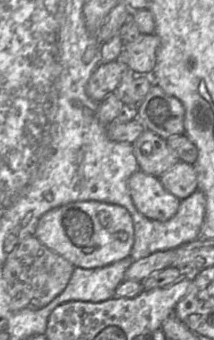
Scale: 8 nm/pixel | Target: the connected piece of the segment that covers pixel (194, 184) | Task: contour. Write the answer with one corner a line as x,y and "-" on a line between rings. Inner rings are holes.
178,161
160,177
163,187
183,200
198,189
197,173
193,165

